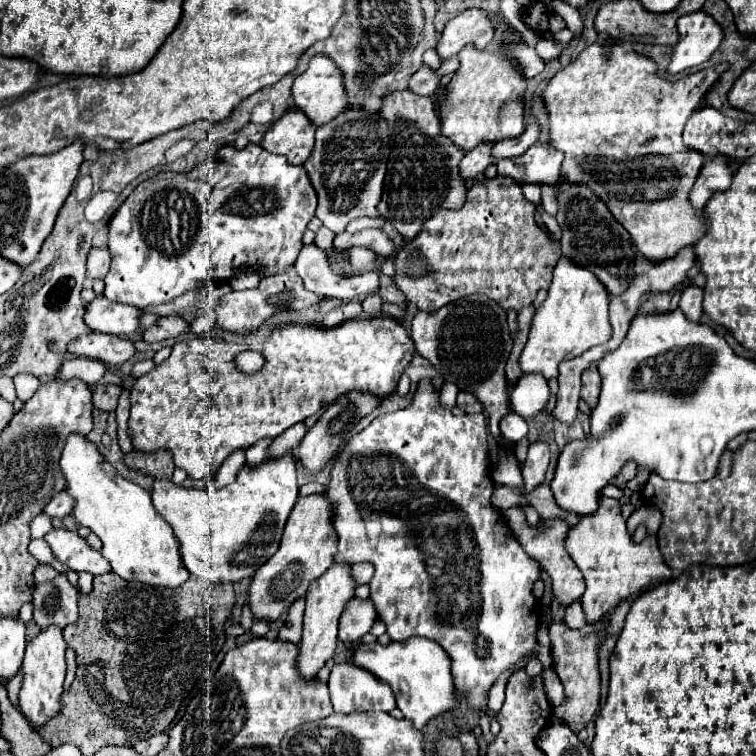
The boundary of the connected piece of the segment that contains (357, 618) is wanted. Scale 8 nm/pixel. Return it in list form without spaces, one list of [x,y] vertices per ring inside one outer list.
[[[350,599],[342,611],[338,625],[338,639],[344,643],[358,641],[376,621],[376,609],[370,599]]]

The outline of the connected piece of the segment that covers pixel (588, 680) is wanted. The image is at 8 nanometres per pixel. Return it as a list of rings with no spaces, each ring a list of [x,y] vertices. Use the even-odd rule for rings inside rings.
[[[550,623],[552,641],[552,669],[564,685],[564,703],[554,707],[554,715],[564,719],[574,733],[582,731],[598,711],[600,699],[600,671],[598,671],[598,643],[602,639],[602,625],[584,625],[582,629],[570,629],[566,623]]]

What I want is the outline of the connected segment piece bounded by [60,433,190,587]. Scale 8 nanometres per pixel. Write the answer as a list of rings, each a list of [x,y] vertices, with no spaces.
[[[70,435],[60,459],[66,477],[66,491],[76,499],[74,517],[80,525],[90,527],[104,543],[100,553],[112,565],[112,571],[124,581],[140,581],[158,587],[180,587],[188,577],[182,565],[178,539],[172,527],[152,505],[152,497],[136,483],[118,477],[116,469],[102,459],[96,445],[82,435]]]

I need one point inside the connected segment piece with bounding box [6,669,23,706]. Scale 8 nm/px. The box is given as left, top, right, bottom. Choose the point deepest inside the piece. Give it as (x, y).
(13, 686)

